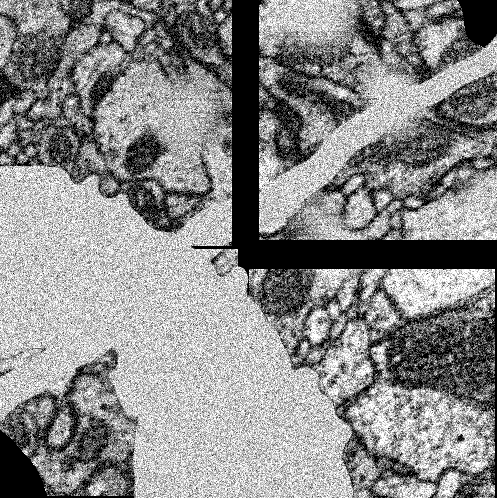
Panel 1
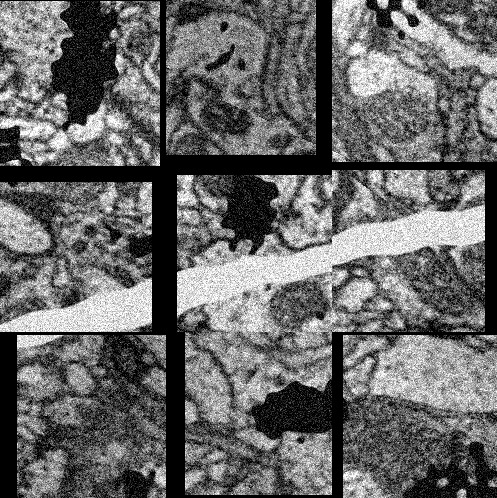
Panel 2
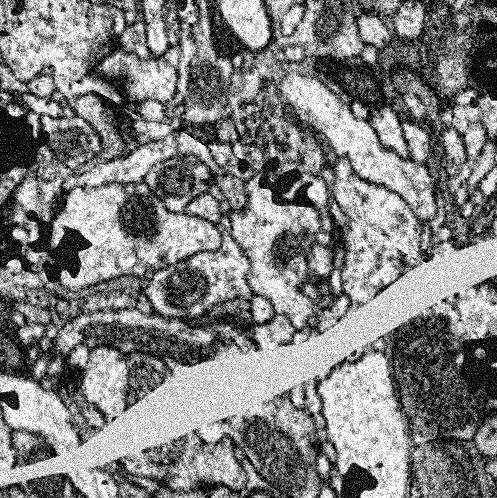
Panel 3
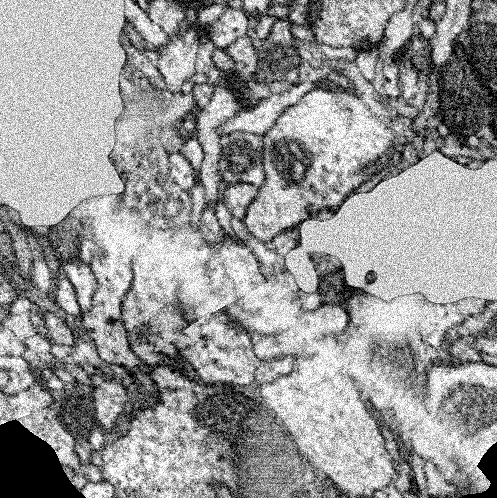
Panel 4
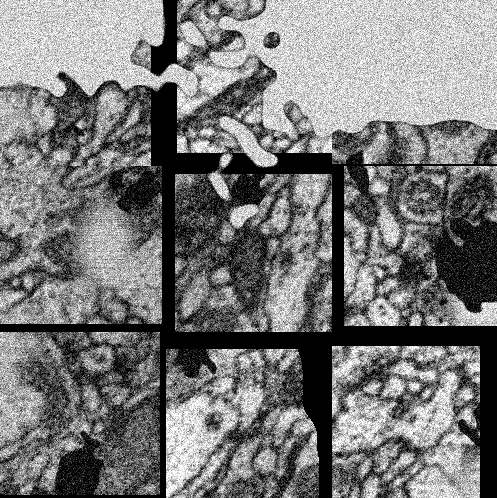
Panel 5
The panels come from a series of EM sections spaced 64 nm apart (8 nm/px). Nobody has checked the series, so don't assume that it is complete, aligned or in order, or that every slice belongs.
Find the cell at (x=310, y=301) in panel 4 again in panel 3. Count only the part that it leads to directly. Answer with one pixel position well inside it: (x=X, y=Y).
(x=260, y=307)

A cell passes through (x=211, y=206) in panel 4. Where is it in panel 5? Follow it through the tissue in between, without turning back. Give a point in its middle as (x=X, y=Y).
(x=385, y=454)

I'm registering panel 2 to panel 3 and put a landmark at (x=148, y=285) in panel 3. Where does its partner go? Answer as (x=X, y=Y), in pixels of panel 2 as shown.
(x=277, y=113)

